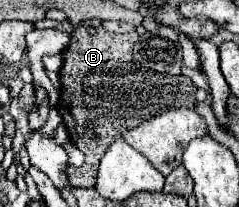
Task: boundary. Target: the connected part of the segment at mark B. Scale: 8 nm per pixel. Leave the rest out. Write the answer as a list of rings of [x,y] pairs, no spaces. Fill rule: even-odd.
[[[93,19],[93,29],[95,35],[91,37],[87,25],[79,23],[69,47],[63,51],[63,67],[59,71],[61,97],[57,111],[69,129],[69,139],[85,155],[81,167],[67,167],[67,179],[73,187],[95,187],[99,161],[123,131],[169,109],[195,107],[195,85],[189,77],[153,73],[141,69],[133,59],[137,31],[123,35],[107,33],[97,19]]]

